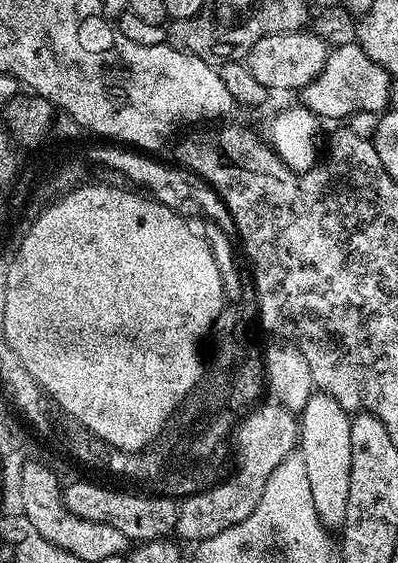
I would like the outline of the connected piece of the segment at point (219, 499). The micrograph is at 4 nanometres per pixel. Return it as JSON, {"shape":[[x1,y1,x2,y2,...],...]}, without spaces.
{"shape":[[269,405,251,409,238,423,232,438,236,450,238,446,238,467,233,467,229,477,209,490,181,499,176,527,179,539,187,538,191,544,203,542,224,532,224,528,232,528,232,524,240,524,240,520,248,520,256,512,256,504,260,504,272,472,293,455,290,454,293,450,295,453,300,442,300,422,295,411]]}

